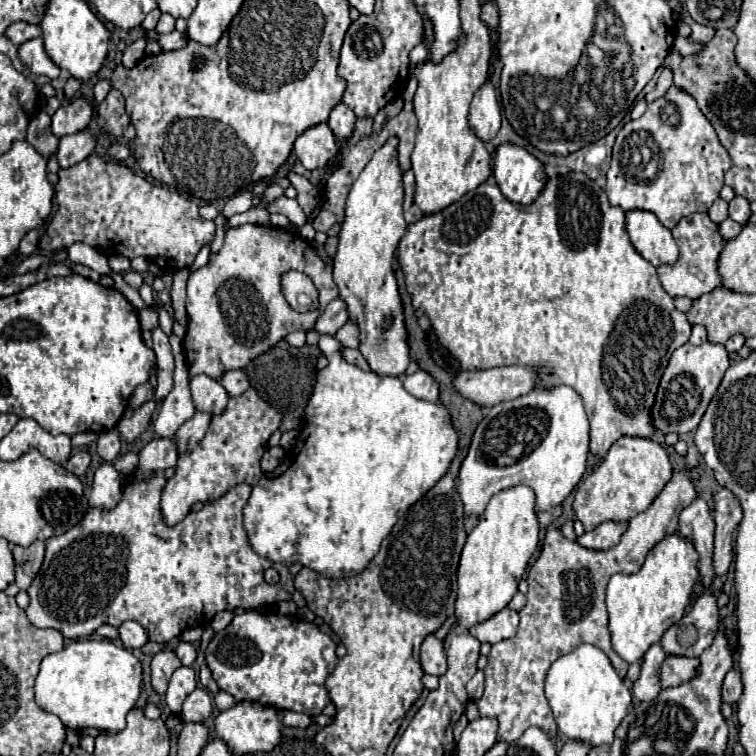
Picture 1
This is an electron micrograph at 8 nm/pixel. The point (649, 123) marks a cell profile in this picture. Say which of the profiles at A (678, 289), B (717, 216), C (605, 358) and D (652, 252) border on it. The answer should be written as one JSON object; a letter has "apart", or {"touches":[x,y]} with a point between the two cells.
{"A":{"touches":[688,215]},"B":{"touches":[711,205]},"C":{"touches":[610,203]},"D":{"touches":[651,213]}}

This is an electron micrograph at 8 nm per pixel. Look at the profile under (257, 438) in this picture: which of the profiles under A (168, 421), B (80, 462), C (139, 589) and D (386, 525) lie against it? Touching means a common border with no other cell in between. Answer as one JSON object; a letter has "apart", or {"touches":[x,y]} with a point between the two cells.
{"A":"apart","B":"apart","C":{"touches":[161,510]},"D":{"touches":[258,481]}}

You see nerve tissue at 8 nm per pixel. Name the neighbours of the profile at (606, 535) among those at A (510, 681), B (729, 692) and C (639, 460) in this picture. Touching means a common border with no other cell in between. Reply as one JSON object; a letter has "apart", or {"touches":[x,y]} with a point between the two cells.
{"A":{"touches":[604,549]},"B":"apart","C":{"touches":[606,521]}}

